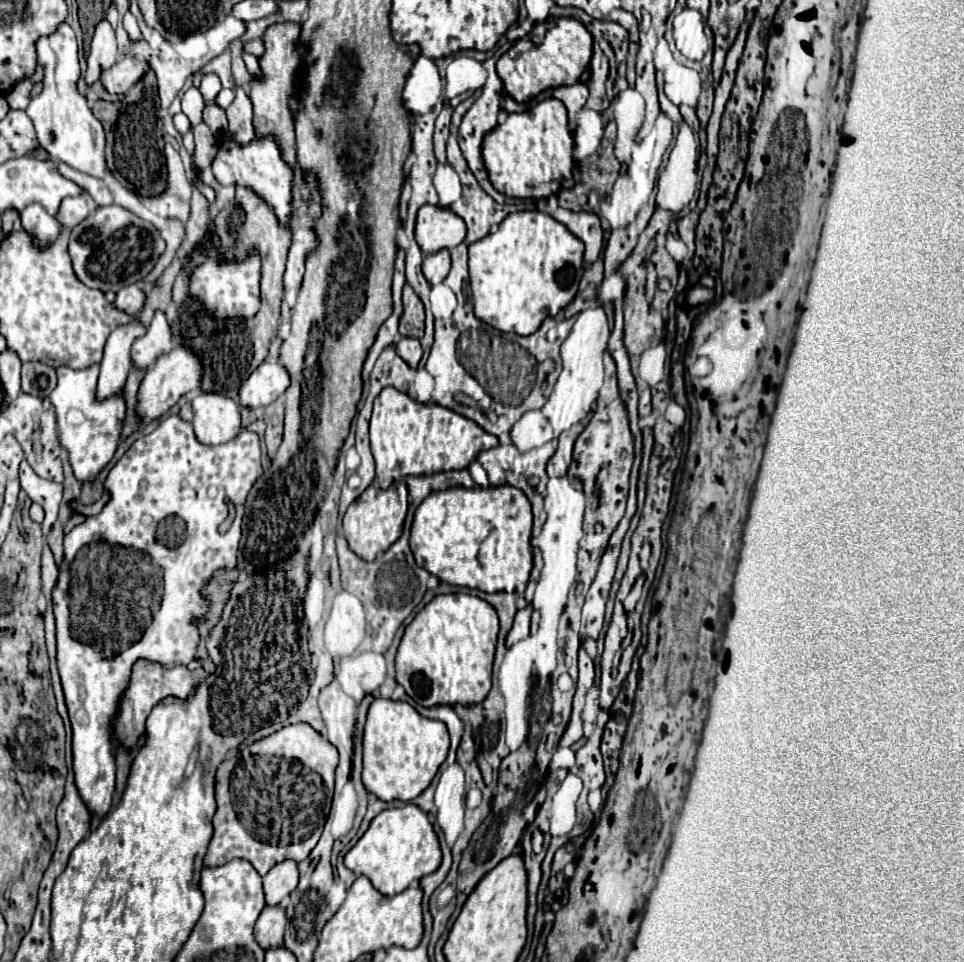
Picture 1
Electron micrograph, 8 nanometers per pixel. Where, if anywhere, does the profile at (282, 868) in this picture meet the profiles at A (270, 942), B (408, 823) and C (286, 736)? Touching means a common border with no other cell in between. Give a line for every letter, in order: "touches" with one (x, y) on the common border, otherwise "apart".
A: touches (273, 905)
B: apart
C: touches (278, 863)

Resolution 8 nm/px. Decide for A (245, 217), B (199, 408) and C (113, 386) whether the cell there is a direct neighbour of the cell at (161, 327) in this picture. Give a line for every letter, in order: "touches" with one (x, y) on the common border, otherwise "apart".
A: touches (171, 333)
B: apart
C: touches (133, 343)

